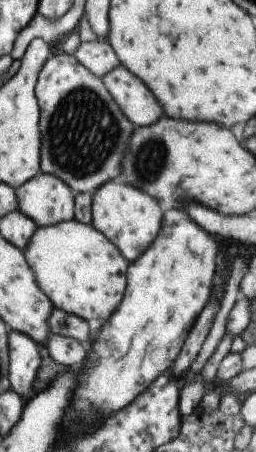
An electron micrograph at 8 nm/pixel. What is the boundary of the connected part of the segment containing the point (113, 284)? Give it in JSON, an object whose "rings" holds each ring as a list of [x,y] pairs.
{"rings":[[[72,219],[39,227],[24,253],[54,309],[90,321],[90,317],[106,319],[118,307],[126,285],[126,261],[109,238],[91,224]]]}

